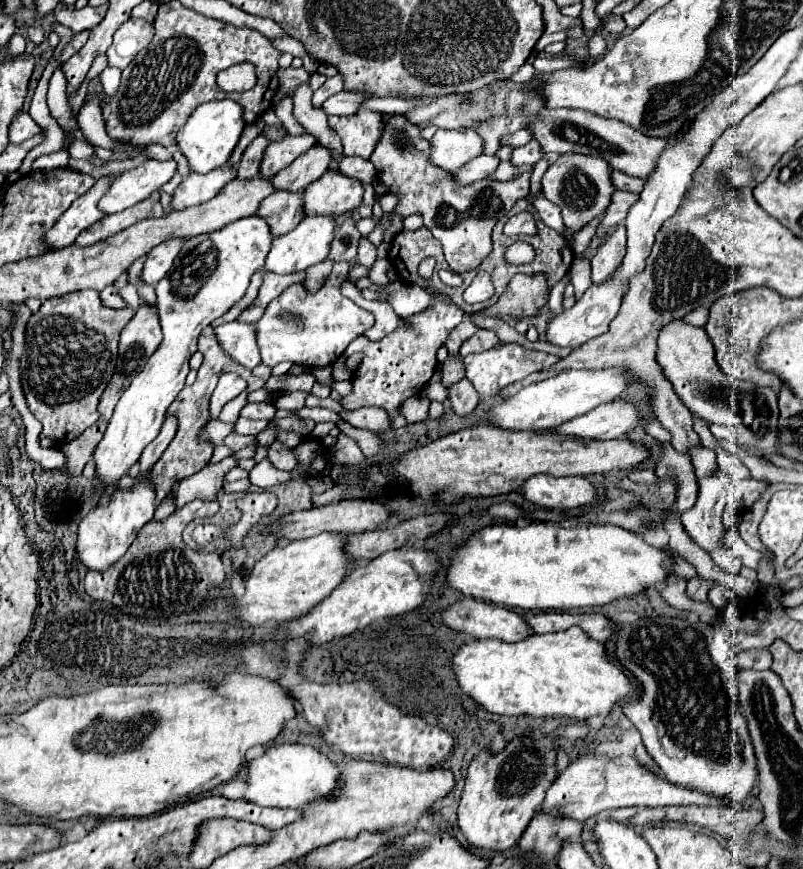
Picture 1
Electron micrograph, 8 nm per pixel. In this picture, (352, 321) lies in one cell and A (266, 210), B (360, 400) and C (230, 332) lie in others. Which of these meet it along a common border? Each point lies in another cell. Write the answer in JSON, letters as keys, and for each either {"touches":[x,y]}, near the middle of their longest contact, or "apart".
{"A":"apart","B":{"touches":[351,341]},"C":{"touches":[257,344]}}

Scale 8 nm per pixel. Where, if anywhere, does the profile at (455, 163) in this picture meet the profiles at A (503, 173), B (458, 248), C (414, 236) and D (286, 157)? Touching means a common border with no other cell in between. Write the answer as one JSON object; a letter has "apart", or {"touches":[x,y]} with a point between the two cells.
{"A":"apart","B":{"touches":[433,163]},"C":"apart","D":"apart"}

